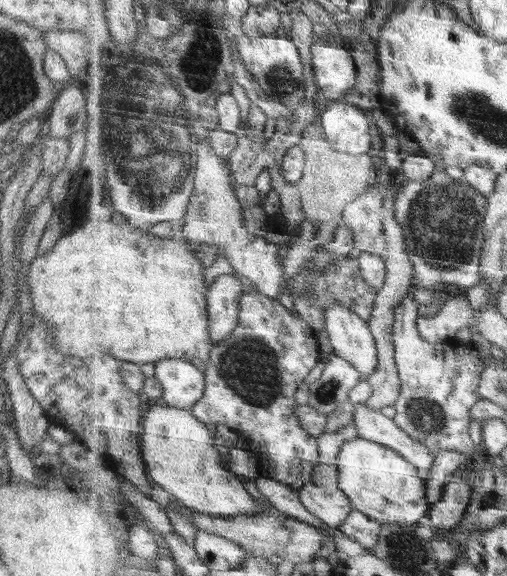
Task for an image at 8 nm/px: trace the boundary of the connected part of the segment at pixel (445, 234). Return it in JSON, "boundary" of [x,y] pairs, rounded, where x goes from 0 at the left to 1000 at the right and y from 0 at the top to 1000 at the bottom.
{"boundary":[[[856,297],[844,314],[813,314],[791,330],[783,380],[797,394],[807,443],[821,477],[815,495],[880,505],[943,497],[951,484],[963,339],[947,337],[921,311],[893,311],[880,297]]]}

